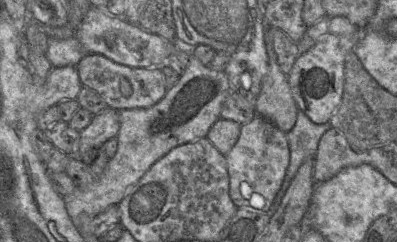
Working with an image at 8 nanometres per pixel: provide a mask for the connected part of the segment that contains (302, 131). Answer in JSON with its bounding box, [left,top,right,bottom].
[272,110,331,212]

